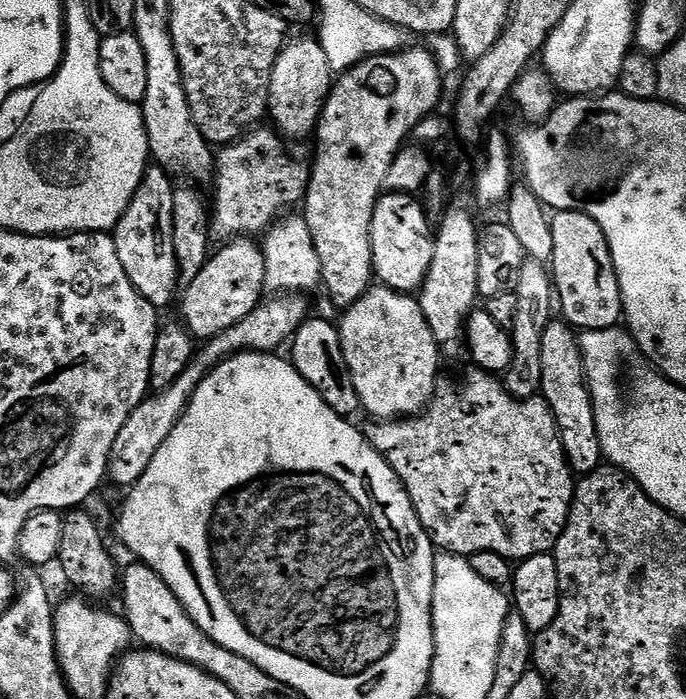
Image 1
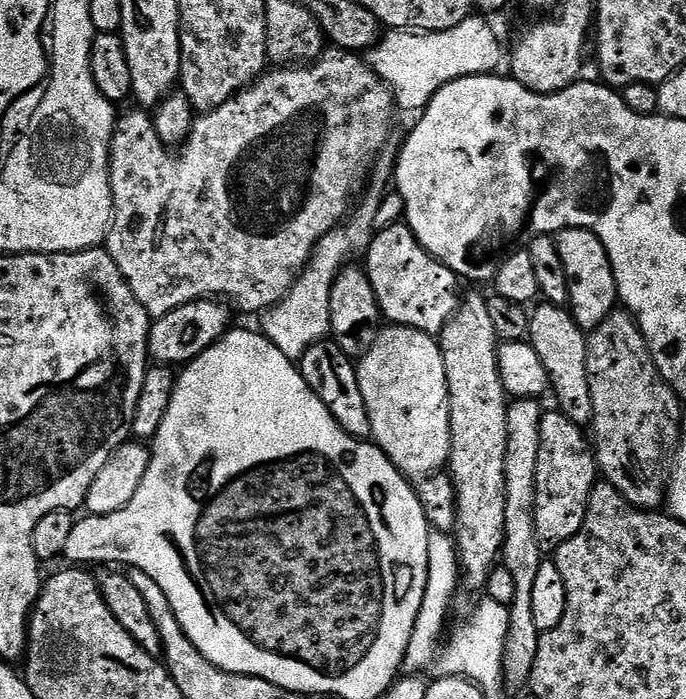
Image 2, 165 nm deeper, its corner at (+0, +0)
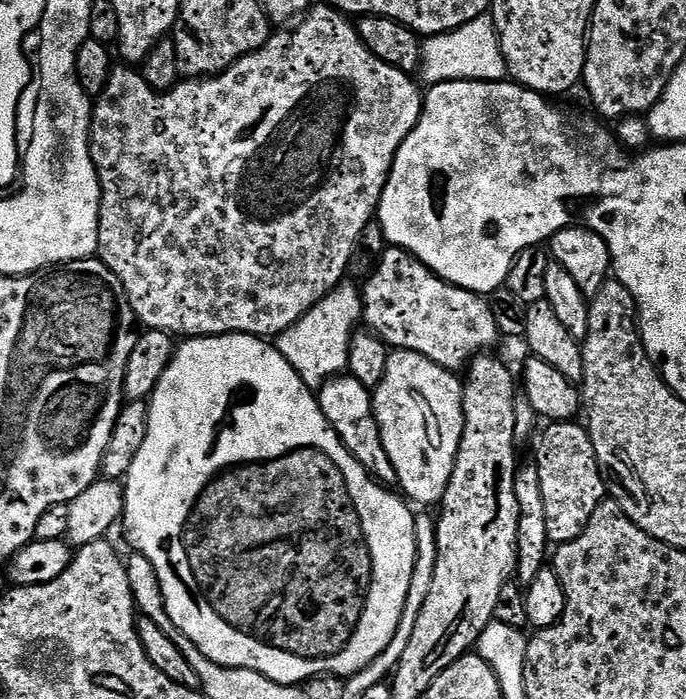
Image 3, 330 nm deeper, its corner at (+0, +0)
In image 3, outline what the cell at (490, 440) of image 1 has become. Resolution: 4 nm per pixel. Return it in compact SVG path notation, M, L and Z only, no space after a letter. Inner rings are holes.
M552 422L540 436L542 498L546 502L546 534L553 545L559 546L578 538L590 522L590 514L606 499L604 476L594 454L594 442L587 427L580 422Z

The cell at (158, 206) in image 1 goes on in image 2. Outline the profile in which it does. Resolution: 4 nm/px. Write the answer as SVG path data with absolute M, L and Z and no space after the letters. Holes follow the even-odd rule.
M332 46L317 60L311 61L310 66L280 66L275 70L265 71L260 79L248 85L234 98L230 98L230 102L218 106L218 110L197 115L192 124L192 132L188 135L181 152L167 148L162 138L158 138L158 130L147 111L136 111L140 112L128 112L125 116L123 113L117 119L116 129L112 135L112 153L108 167L112 187L112 227L108 230L106 241L106 251L118 266L122 278L130 286L134 298L138 298L140 305L152 318L170 314L170 310L178 310L192 300L221 298L220 296L232 300L233 309L236 307L244 312L263 314L275 304L279 304L285 294L291 290L296 279L308 267L312 252L319 240L326 233L345 223L344 215L348 212L352 191L355 190L356 184L365 183L376 156L393 131L394 101L392 92L374 74L367 59L361 58L357 53L344 52Z

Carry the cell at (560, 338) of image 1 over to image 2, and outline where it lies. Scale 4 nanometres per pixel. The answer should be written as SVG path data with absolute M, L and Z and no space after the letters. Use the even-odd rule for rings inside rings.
M537 303L530 312L527 343L538 350L538 358L542 358L542 366L546 366L551 395L556 395L555 407L563 416L570 418L570 422L581 426L591 425L594 402L590 402L590 382L586 370L588 337L571 311L559 304Z

